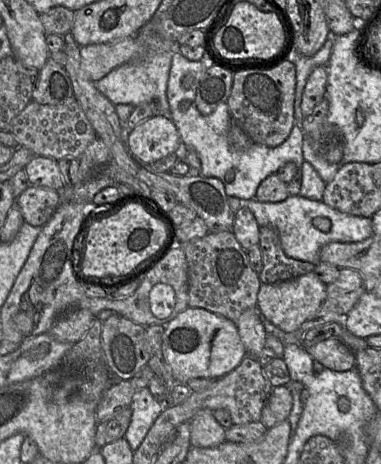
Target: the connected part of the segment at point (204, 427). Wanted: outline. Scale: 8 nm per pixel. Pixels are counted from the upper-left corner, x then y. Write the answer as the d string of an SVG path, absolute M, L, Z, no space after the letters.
M213 410L197 412L191 420L191 446L215 447L225 441L225 428L215 419Z

